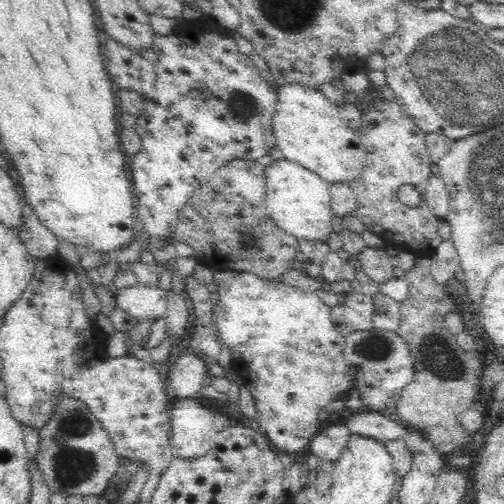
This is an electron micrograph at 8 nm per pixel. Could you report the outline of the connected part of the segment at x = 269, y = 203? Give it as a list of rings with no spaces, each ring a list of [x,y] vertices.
[[[286,159],[274,161],[265,169],[264,206],[268,216],[285,234],[298,242],[324,243],[333,233],[329,184],[318,175]]]

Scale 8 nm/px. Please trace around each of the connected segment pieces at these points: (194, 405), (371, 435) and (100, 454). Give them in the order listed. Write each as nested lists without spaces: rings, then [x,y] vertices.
[[[194,399],[176,400],[169,411],[171,446],[175,459],[204,457],[213,448],[218,434],[211,412]]]
[[[376,411],[352,416],[345,426],[354,436],[368,438],[382,444],[403,440],[409,432],[409,429],[398,424],[389,414],[381,414]]]
[[[64,396],[58,400],[48,422],[36,430],[35,434],[39,436],[39,450],[35,462],[43,475],[43,481],[50,488],[52,494],[62,493],[64,497],[81,498],[90,495],[103,495],[110,484],[110,478],[116,475],[120,457],[115,452],[113,443],[104,431],[102,424],[80,397]]]

